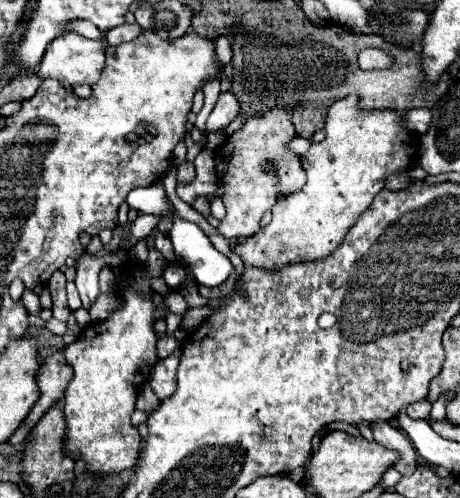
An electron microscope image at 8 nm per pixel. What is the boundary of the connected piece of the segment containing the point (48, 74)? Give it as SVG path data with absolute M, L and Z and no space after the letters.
M67 32L63 36L59 36L59 40L53 40L49 44L49 48L45 50L45 56L39 64L37 76L39 80L59 80L59 82L67 82L71 86L75 84L95 84L95 80L99 78L101 70L103 70L103 62L105 62L105 46L107 42L99 42L99 40L87 40L75 32Z

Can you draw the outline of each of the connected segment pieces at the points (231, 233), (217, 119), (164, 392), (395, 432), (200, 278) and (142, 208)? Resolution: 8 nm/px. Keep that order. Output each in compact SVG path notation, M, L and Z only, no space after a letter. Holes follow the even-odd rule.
M273 108L263 116L249 118L237 132L233 132L223 152L229 156L225 170L217 172L221 186L221 200L227 208L227 216L219 222L217 232L227 240L239 236L253 236L261 230L261 218L269 212L281 196L297 192L303 188L307 174L299 156L287 146L295 138L295 126L291 122L295 108ZM267 162L273 164L273 170L267 170Z
M227 90L227 92L221 92L219 94L219 100L207 120L207 132L213 132L213 130L219 130L219 128L227 128L229 122L241 112L241 102L239 98Z
M173 352L171 356L167 356L155 364L155 372L153 372L149 384L159 400L165 400L175 392L177 364L179 364L179 352Z
M375 422L371 426L373 430L373 436L375 436L375 442L397 452L399 454L399 460L393 464L395 470L399 470L403 476L409 476L413 474L415 466L417 466L417 454L415 454L415 448L411 444L411 440L395 426L391 426L389 422Z
M175 212L169 238L173 242L177 260L193 274L199 284L217 288L231 274L233 266L229 258L213 248L213 244L197 224L181 220Z
M153 184L153 186L145 186L145 188L133 188L129 194L127 194L127 200L125 200L133 210L139 210L139 212L145 212L145 214L171 214L173 206L167 202L167 196L165 196L165 188L163 184Z

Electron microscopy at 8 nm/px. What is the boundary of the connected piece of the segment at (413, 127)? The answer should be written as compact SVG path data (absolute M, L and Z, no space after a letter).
M415 108L415 110L409 110L405 114L405 120L407 120L407 128L415 134L425 134L431 126L431 112L425 110L425 108Z

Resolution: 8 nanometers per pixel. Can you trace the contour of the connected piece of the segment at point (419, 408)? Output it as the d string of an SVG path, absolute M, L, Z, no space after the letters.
M429 400L415 402L415 404L407 406L407 416L409 416L409 418L421 418L421 420L427 420L427 418L429 418L429 412L431 412L431 402L429 402Z

